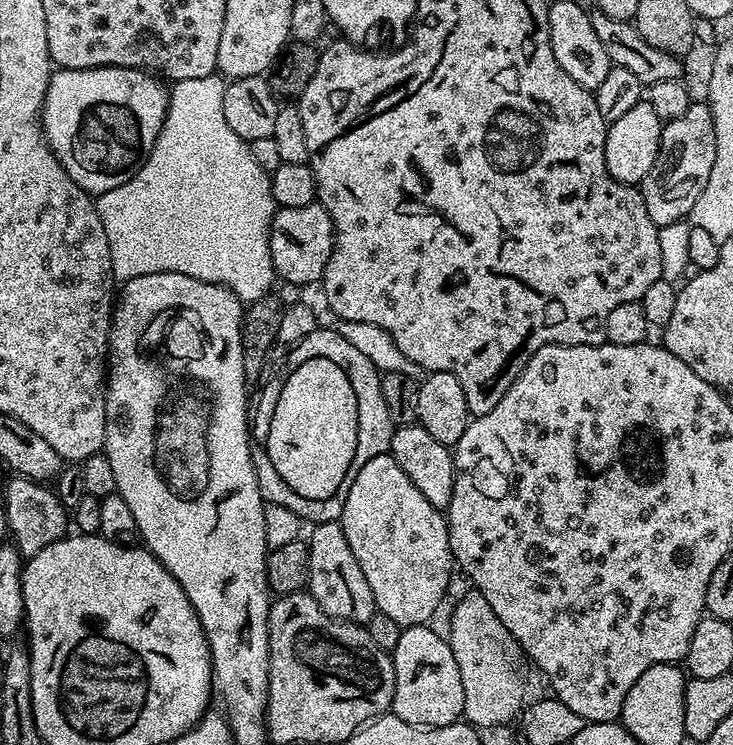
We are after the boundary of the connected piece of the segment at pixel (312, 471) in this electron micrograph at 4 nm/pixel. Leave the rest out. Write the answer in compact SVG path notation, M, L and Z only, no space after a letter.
M311 358L284 380L266 441L270 462L290 490L301 492L308 500L328 500L345 487L354 468L352 459L358 442L354 389L346 374L326 358Z

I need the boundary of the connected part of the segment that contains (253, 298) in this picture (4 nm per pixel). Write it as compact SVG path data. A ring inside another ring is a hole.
M219 75L175 81L168 93L164 125L144 164L122 186L95 197L106 242L110 242L113 281L142 278L146 274L177 272L207 284L220 284L241 302L260 302L272 288L274 273L268 230L278 205L272 197L269 173L254 162L248 141L238 138L224 117L226 84Z

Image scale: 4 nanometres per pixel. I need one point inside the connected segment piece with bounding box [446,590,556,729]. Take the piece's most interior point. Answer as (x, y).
(493, 693)

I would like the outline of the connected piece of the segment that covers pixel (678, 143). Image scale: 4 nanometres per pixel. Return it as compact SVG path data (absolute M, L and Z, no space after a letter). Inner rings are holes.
M693 102L686 110L686 114L667 121L661 127L658 158L654 158L654 166L650 166L650 174L646 174L646 178L638 185L642 198L646 202L646 210L656 225L675 224L687 217L689 210L694 206L694 202L698 202L698 198L710 178L710 170L714 170L715 157L714 118L707 103Z

